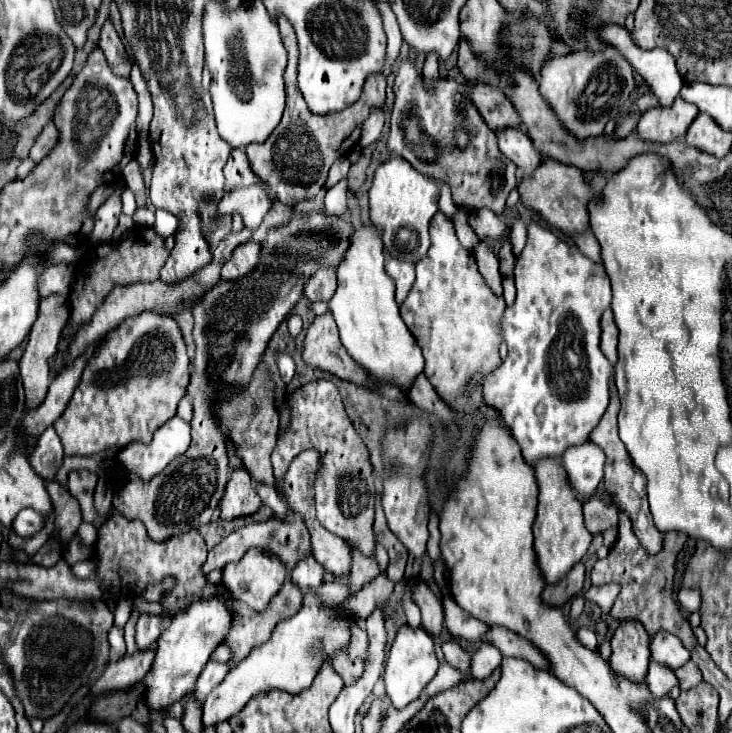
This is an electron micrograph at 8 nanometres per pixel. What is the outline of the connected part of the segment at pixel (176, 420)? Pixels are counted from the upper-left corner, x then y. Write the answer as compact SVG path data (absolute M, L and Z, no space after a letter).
M174 416L160 426L150 444L130 444L120 450L120 464L126 472L136 474L148 482L152 476L162 472L170 460L184 454L190 446L190 424L180 416Z

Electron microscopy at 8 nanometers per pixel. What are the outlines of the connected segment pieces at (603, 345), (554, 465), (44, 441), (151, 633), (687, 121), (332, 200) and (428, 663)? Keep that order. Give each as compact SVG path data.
M606 310L602 314L602 320L600 320L600 328L602 328L602 334L600 334L600 350L606 354L606 358L614 364L618 360L616 356L616 346L618 346L618 328L616 328L616 322L614 322L614 316L612 316L612 310Z
M556 458L556 462L534 462L536 480L540 486L540 498L538 498L538 516L534 522L534 550L538 554L540 570L548 584L558 582L570 568L580 562L580 558L586 554L592 538L590 532L584 526L582 516L582 502L576 498L574 490L568 484L566 470L562 466L562 458Z
M48 426L42 432L38 446L28 460L38 476L42 476L44 480L54 480L56 470L62 466L62 458L64 458L64 452L62 452L60 438L58 438L54 426Z
M142 614L136 622L136 644L140 650L152 648L162 632L162 618L158 614Z
M676 98L676 102L668 108L650 108L640 116L638 122L638 136L642 140L652 142L672 142L676 138L682 138L692 124L692 120L698 116L698 108L694 104L684 102L682 98Z
M346 180L338 182L334 188L330 188L326 192L324 214L326 216L344 216L346 214Z
M400 628L400 632L396 634L396 640L390 648L388 660L386 660L386 672L384 672L384 686L386 686L386 696L392 702L392 706L396 710L402 710L404 706L408 706L410 702L414 702L424 686L436 676L438 670L438 658L434 654L434 642L432 638L422 630L422 628Z

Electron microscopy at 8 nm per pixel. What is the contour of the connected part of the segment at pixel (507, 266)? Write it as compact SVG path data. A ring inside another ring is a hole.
M504 244L502 248L500 248L500 252L498 252L498 258L500 258L500 272L502 272L502 276L512 276L512 272L514 272L514 254L512 254L512 250L510 250L510 244Z

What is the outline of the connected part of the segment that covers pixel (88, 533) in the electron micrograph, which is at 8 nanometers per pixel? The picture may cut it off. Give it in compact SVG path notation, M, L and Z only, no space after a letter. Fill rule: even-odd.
M82 522L80 530L78 530L78 538L80 538L82 544L94 548L94 544L96 544L96 528L92 524L88 524L88 522Z

